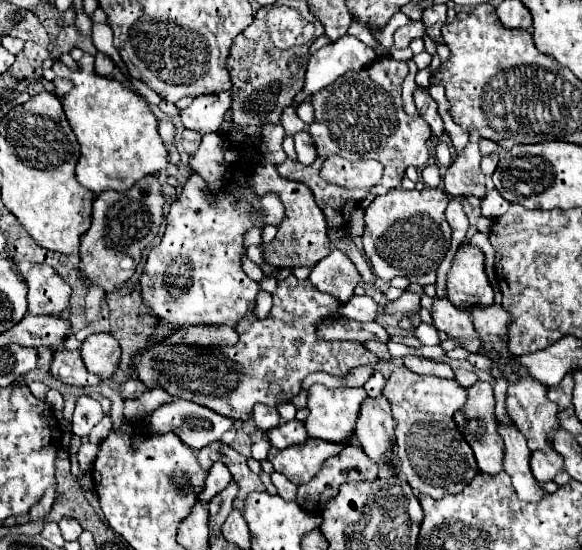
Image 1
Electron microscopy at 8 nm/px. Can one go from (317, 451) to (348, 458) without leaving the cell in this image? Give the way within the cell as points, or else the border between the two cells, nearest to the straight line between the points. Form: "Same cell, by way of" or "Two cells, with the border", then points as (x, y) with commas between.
Two cells, with the border (298, 486), (309, 484), (309, 481), (312, 481), (313, 477), (317, 476), (317, 473), (321, 470), (323, 463), (329, 457), (339, 454), (346, 446)

